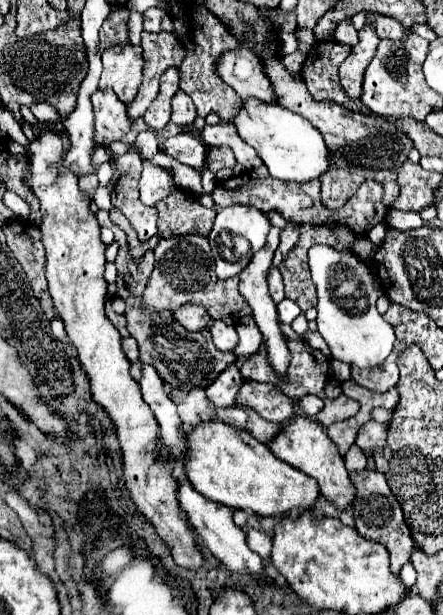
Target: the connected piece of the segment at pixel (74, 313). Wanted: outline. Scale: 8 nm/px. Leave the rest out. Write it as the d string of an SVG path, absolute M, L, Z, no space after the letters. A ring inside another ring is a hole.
M41 130L35 140L29 140L29 170L23 182L41 202L41 242L47 252L45 276L49 294L65 324L67 336L79 352L81 368L91 378L91 392L109 418L115 422L117 438L123 450L123 474L127 490L139 512L155 524L157 534L171 546L173 560L189 570L199 570L203 560L195 548L195 536L189 530L187 516L177 504L177 480L171 476L173 466L159 460L157 432L159 424L143 402L139 384L129 374L129 360L121 350L121 336L105 316L107 282L103 278L105 244L99 238L99 224L89 204L91 198L77 186L77 176L63 166L63 140L53 130Z

